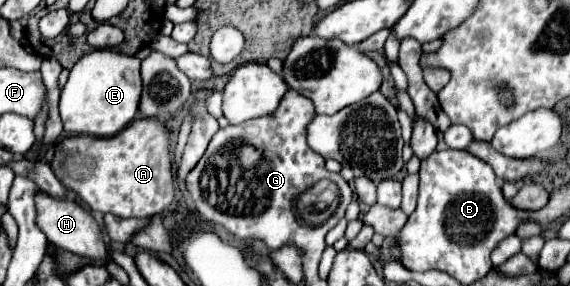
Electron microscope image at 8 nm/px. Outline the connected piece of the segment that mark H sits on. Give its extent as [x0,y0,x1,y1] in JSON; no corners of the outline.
[35,191,107,263]

